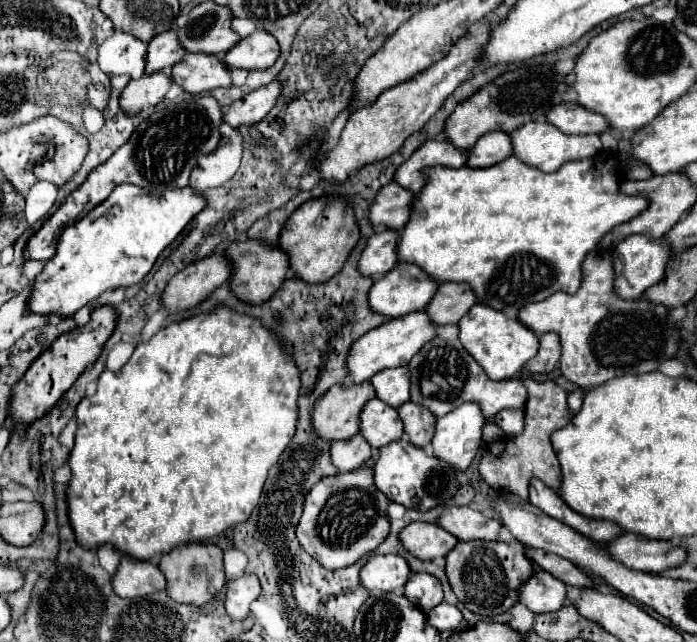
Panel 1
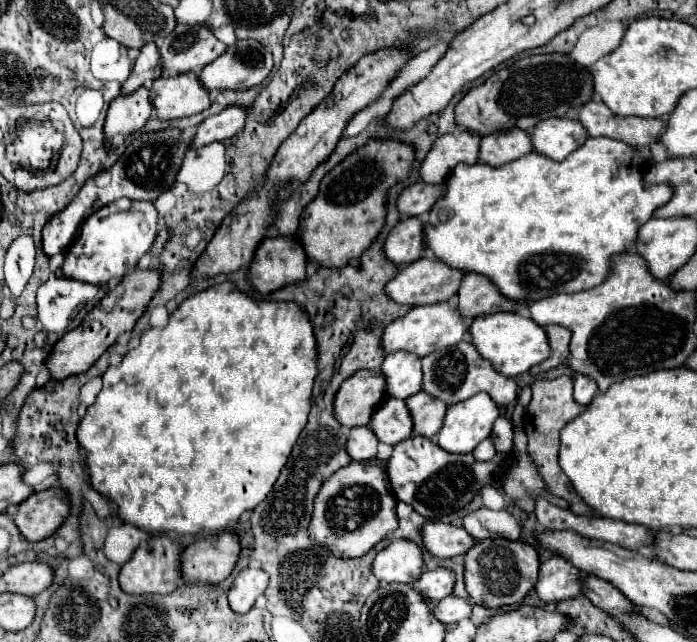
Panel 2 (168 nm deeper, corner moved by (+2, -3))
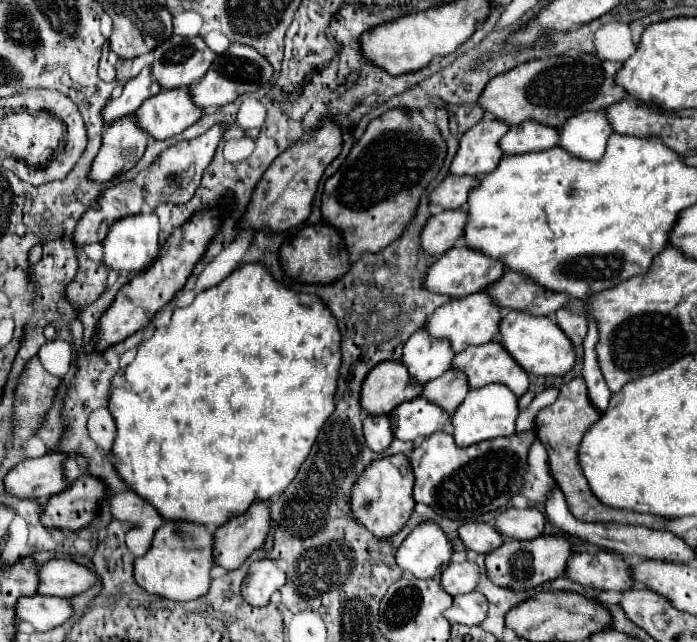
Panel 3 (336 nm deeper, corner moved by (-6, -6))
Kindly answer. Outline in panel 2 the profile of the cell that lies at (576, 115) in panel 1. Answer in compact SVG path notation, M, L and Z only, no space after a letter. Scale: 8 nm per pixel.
M590 100L578 110L576 118L584 130L596 138L596 136L606 136L614 138L632 146L644 146L644 144L654 144L656 138L662 132L662 120L658 118L620 118L612 114L602 102Z

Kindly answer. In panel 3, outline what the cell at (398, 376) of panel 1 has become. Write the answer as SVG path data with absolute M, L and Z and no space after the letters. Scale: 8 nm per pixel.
M422 327L406 341L402 361L412 379L428 383L450 369L454 355L448 341L432 341L430 333Z

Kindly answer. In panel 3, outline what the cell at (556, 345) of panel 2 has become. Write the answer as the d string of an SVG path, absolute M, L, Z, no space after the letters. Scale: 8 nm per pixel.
M560 309L556 313L558 325L560 329L570 337L570 341L574 343L574 347L580 347L584 337L586 337L586 317L582 313L574 313L570 309Z

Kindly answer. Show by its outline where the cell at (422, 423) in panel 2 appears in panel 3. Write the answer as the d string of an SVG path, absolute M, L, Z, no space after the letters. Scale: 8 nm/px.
M448 369L444 375L436 377L436 381L430 381L424 385L424 397L448 413L454 413L458 405L464 401L468 393L468 381L464 381L464 373L456 373L456 369Z

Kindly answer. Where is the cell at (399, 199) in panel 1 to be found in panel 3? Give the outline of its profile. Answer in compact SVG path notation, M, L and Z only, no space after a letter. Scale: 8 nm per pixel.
M448 175L430 195L430 203L438 205L442 209L460 209L466 205L468 195L472 189L476 189L478 177L470 175Z

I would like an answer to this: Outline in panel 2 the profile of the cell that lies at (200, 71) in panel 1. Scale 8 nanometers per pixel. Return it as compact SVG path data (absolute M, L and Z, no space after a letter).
M196 72L184 74L164 74L154 80L150 88L150 100L158 118L182 118L204 112L210 108L212 100L208 90L200 86Z

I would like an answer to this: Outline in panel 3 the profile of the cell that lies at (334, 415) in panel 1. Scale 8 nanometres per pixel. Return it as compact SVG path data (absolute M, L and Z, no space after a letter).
M382 361L364 379L362 409L388 415L396 405L422 395L422 387L408 381L408 369L404 369L402 361Z

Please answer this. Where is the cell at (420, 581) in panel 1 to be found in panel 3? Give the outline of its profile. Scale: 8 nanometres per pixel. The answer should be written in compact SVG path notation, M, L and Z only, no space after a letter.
M474 561L450 563L440 577L444 591L450 593L452 597L474 591L478 581L480 581L480 567Z

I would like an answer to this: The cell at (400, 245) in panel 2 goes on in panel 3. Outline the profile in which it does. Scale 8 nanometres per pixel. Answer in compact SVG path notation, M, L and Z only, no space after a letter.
M462 209L442 211L442 213L430 217L430 221L426 223L426 227L422 229L422 235L420 235L424 251L428 251L434 257L440 257L448 249L452 249L464 235L466 217L468 217L468 213Z

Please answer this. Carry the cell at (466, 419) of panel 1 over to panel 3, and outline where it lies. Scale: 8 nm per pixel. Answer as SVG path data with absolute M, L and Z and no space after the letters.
M486 385L484 389L470 389L468 397L456 409L452 417L456 445L468 447L486 439L512 435L516 431L518 417L518 397L506 385Z

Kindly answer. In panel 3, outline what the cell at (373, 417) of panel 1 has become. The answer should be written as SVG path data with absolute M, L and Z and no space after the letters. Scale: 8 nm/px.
M416 397L398 405L392 411L390 419L394 435L400 441L416 441L450 425L450 413L446 413L442 407L424 397Z

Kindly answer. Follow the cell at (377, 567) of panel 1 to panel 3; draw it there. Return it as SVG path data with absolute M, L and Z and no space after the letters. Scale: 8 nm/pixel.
M424 521L412 529L396 551L396 561L420 579L436 579L448 567L454 553L454 541L442 531L438 523Z

